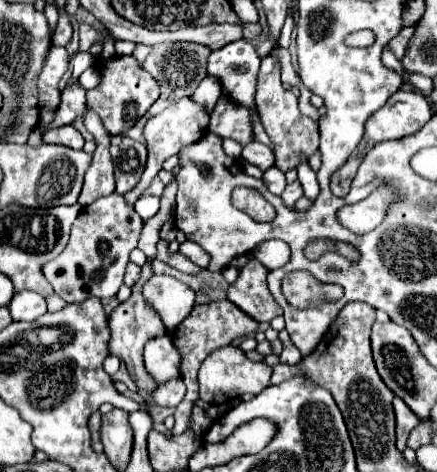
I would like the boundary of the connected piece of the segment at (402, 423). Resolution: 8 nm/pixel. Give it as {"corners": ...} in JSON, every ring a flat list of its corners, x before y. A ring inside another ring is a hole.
{"corners":[[399,397,393,399,393,407,395,407,395,417,397,417,397,449,403,451,407,447,405,441,407,441,411,429,419,425,419,417]]}

